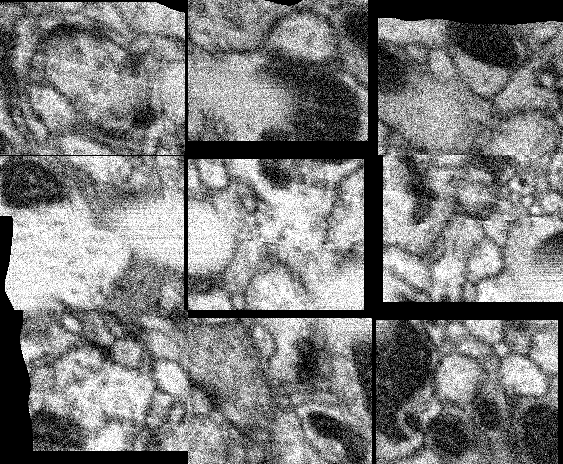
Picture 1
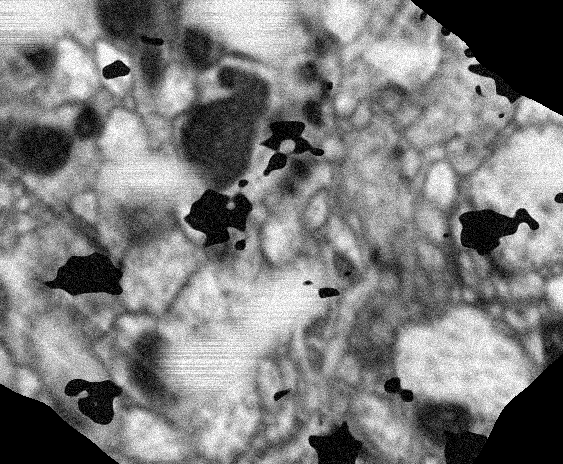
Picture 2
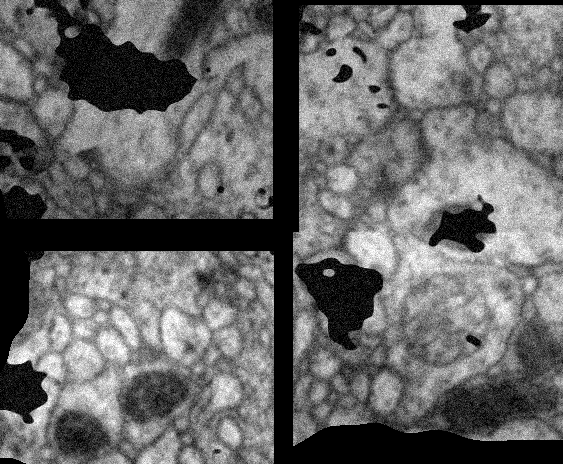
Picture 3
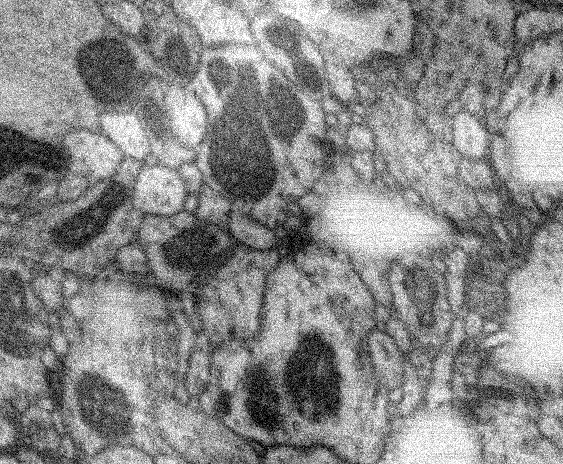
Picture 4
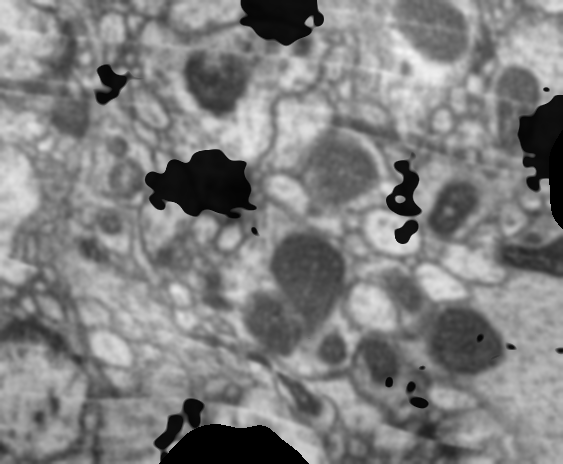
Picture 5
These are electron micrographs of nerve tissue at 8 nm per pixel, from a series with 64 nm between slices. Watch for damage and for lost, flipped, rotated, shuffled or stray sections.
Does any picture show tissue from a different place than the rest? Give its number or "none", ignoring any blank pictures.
3

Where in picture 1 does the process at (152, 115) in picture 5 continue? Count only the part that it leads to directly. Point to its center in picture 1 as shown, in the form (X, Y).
(215, 175)

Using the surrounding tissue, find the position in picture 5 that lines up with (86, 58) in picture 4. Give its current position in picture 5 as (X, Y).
(494, 350)

